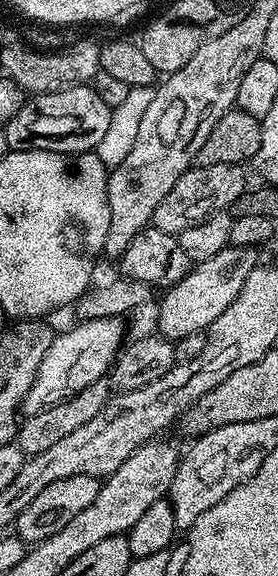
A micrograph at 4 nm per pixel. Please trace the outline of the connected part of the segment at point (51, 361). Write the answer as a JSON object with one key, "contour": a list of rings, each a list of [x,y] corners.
{"contour":[[[121,317],[97,318],[87,322],[79,321],[71,330],[55,333],[52,348],[48,348],[44,360],[40,363],[40,372],[36,372],[36,380],[32,380],[32,388],[28,388],[28,396],[24,396],[21,413],[29,416],[44,408],[52,408],[88,388],[88,384],[103,381],[109,375],[115,358],[123,345]]]}

